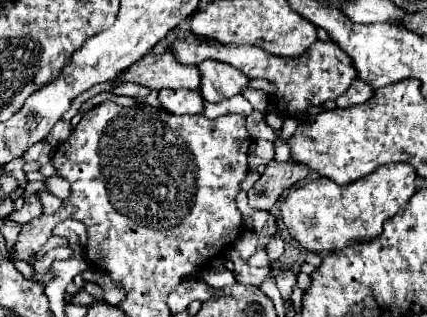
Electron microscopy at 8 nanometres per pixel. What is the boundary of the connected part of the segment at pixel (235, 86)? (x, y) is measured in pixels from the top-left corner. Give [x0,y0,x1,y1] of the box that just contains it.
[199,61,249,103]

